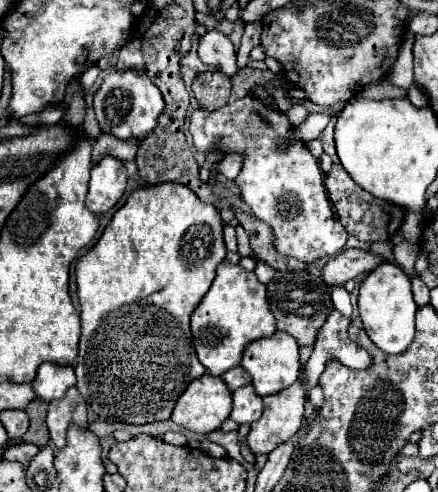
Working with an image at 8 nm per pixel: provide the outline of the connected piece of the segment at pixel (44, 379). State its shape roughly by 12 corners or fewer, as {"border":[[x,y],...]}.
{"border":[[40,365],[32,387],[44,401],[76,385],[72,365]]}

